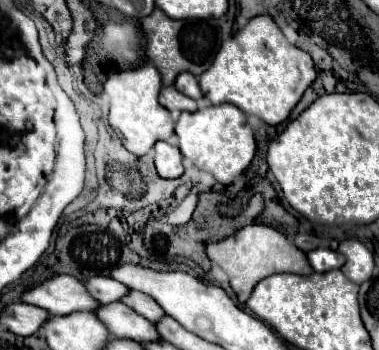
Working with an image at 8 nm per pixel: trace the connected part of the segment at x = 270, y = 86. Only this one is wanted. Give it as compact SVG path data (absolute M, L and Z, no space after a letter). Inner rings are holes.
M256 16L236 36L232 36L228 42L222 44L222 48L216 54L216 60L212 62L208 72L204 72L204 76L200 76L200 88L202 88L202 94L212 104L226 104L226 102L234 104L244 114L258 116L266 124L276 126L290 116L292 108L298 104L304 90L314 82L314 78L316 78L316 70L314 70L314 62L312 62L310 54L296 48L294 44L290 44L270 16Z

